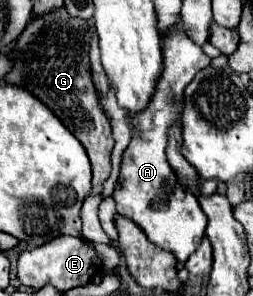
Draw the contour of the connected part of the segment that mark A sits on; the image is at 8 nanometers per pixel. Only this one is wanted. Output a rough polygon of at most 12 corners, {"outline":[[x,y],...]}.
{"outline":[[179,20],[129,142],[113,198],[147,238],[187,262],[207,216],[167,162],[183,90],[211,58]]}

